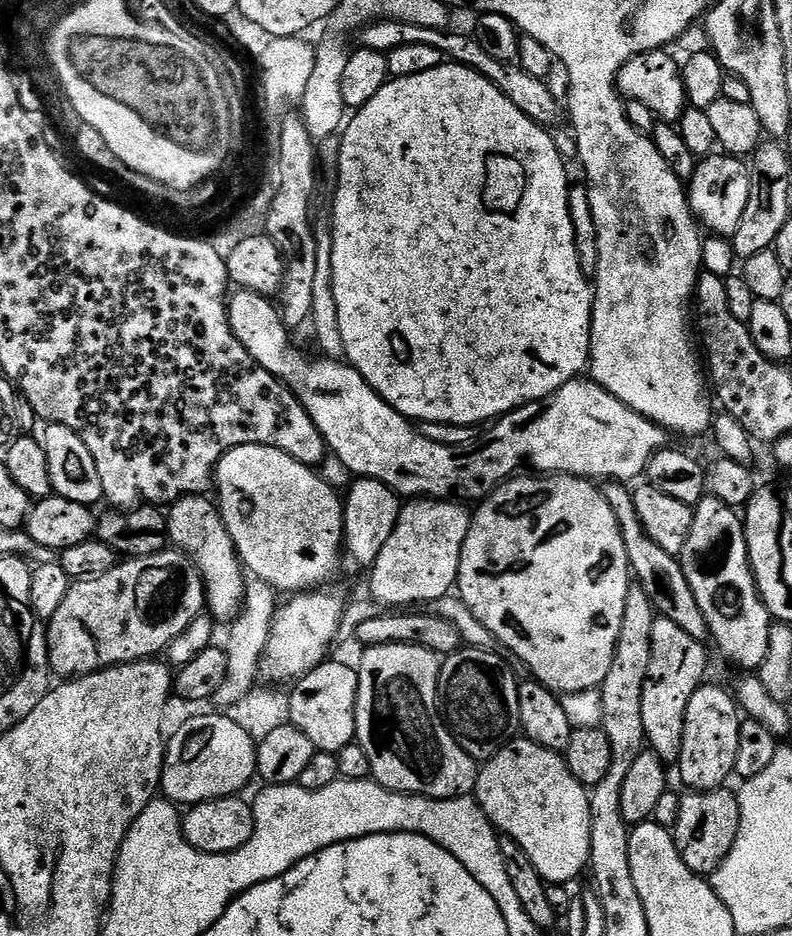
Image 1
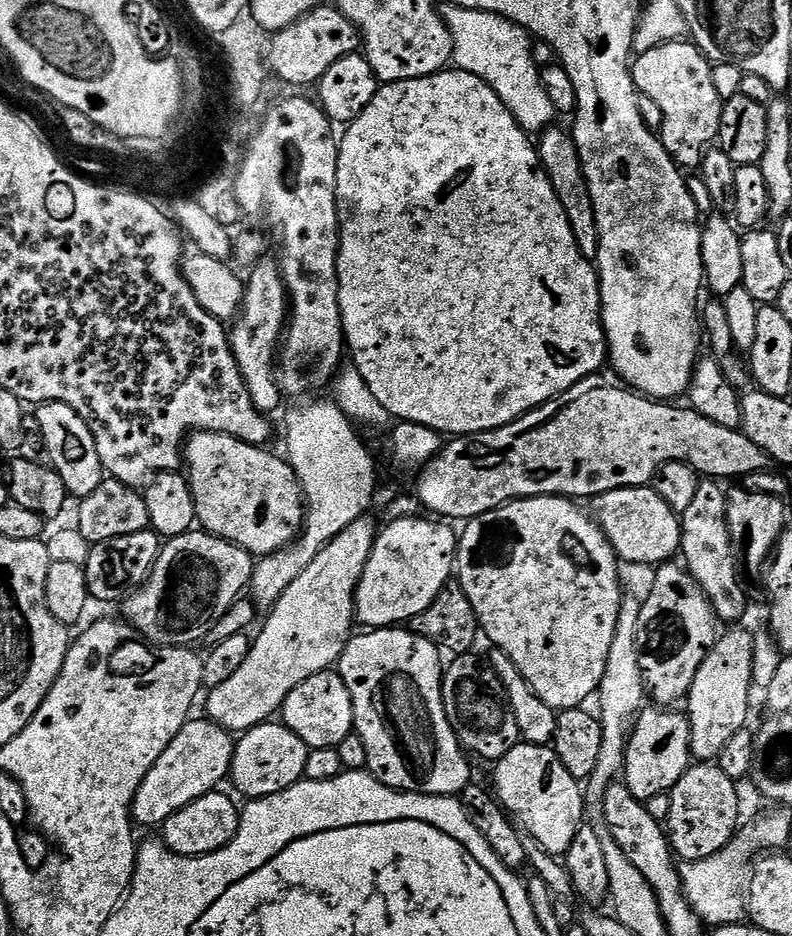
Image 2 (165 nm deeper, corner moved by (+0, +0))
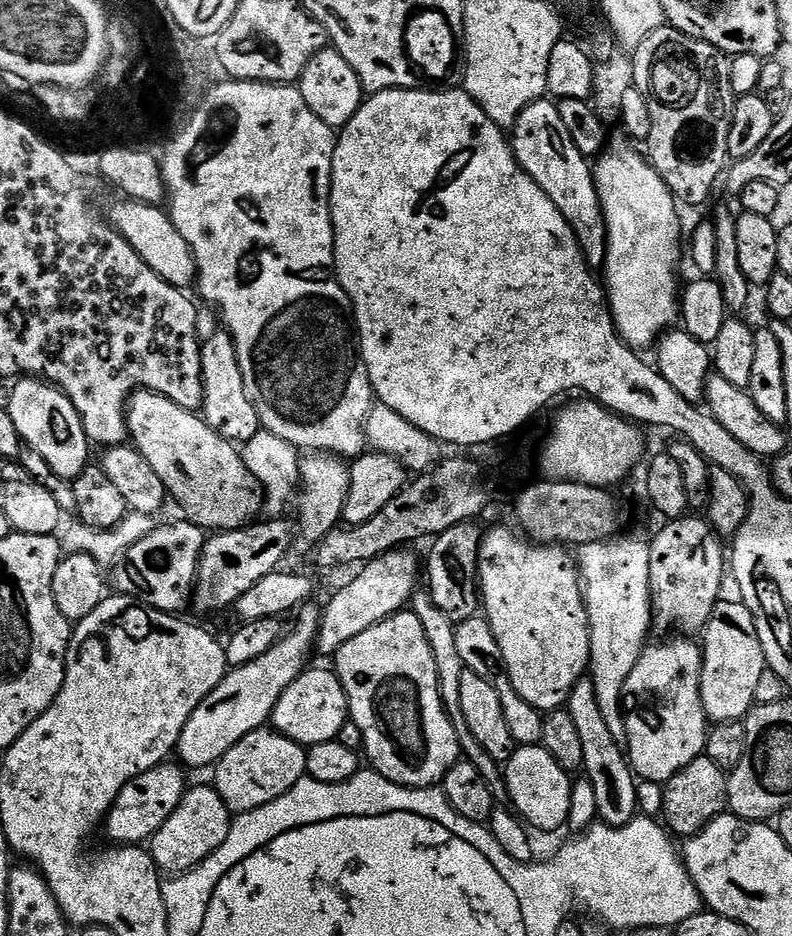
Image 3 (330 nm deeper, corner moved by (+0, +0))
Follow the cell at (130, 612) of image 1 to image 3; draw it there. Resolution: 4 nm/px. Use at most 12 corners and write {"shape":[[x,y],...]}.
{"shape":[[284,520],[209,535],[194,608],[231,609],[277,571]]}

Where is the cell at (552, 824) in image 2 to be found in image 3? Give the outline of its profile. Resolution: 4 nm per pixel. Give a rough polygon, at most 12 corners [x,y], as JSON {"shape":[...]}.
{"shape":[[543,746],[517,747],[502,773],[525,825],[567,825],[574,780]]}

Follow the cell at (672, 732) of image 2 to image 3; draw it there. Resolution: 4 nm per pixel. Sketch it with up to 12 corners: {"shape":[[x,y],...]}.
{"shape":[[695,639],[645,647],[622,707],[626,755],[664,784],[705,755]]}

